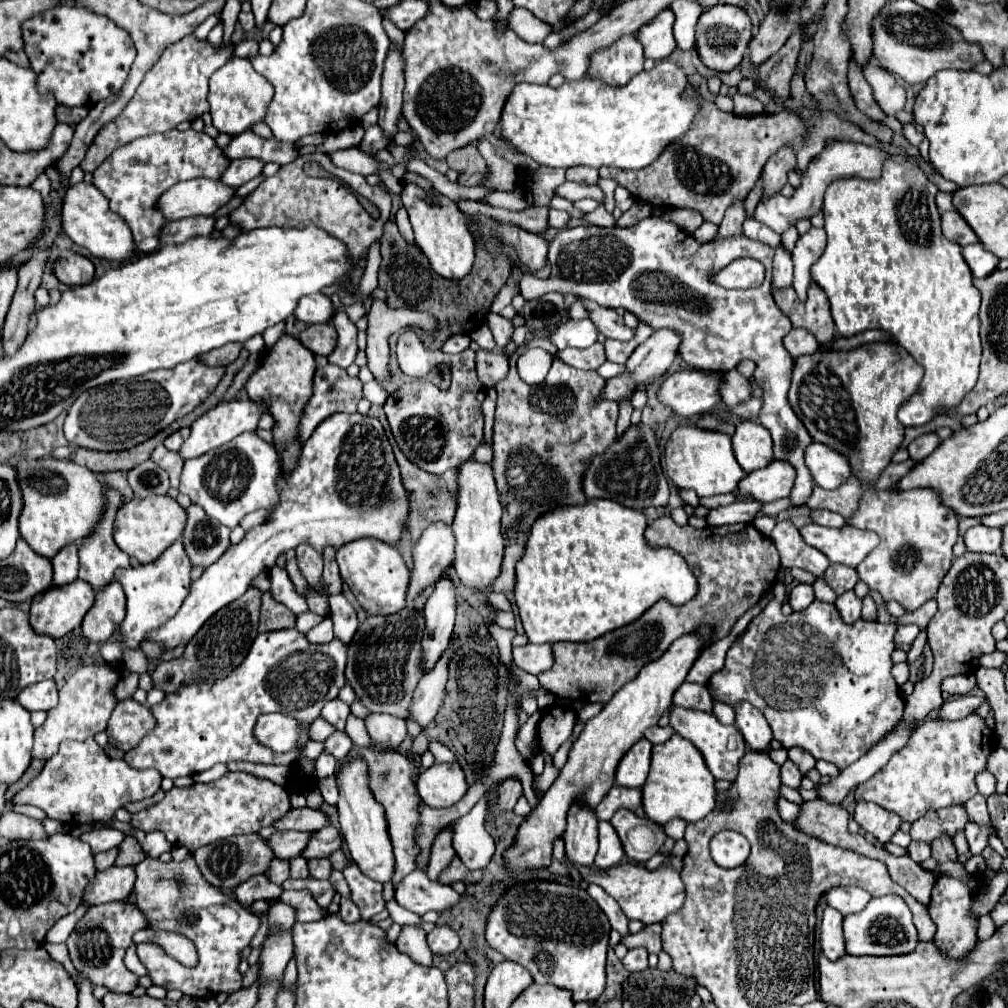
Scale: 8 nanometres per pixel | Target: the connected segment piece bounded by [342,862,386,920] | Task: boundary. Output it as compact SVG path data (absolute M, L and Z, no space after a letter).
M354 862L344 870L346 872L342 872L342 874L344 874L344 878L346 878L348 886L350 886L350 898L360 908L362 918L370 920L374 914L382 912L386 908L384 906L384 898L382 898L382 884L366 878L356 868Z

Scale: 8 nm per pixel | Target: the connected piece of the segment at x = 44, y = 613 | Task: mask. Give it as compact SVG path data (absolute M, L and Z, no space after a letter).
M74 580L74 584L66 586L52 586L46 592L40 592L38 596L32 598L32 608L30 608L30 624L38 634L46 634L52 638L62 638L68 632L72 632L76 626L80 626L84 614L92 608L94 604L94 590L90 584L84 580Z

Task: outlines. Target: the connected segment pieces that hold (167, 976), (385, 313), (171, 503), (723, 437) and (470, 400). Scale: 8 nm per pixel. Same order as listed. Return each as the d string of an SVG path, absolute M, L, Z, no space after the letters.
M188 856L184 862L174 862L172 860L170 864L164 864L158 858L146 858L144 862L140 862L136 866L134 892L128 896L128 900L136 902L140 906L140 910L146 914L152 928L170 928L174 932L180 932L180 934L188 936L190 940L194 940L194 944L198 948L198 966L188 970L182 964L174 962L174 958L164 954L158 946L138 944L136 946L138 948L138 958L148 968L148 974L150 974L154 984L164 986L166 990L178 988L182 994L192 996L192 998L208 998L212 994L232 994L232 992L242 988L242 974L238 972L238 964L240 964L240 958L242 958L242 950L252 942L254 934L258 932L260 920L252 912L242 908L238 902L234 902L228 896L220 894L218 888L208 884L202 878L202 874L200 874L200 870L198 870L192 856Z
M372 300L366 314L368 318L368 368L376 380L388 380L388 336L402 332L406 328L422 330L434 334L438 330L438 320L426 316L426 312L414 312L410 308L390 308L384 300Z
M148 496L148 498L132 498L122 504L116 522L114 522L114 542L126 552L132 560L140 564L148 564L156 560L174 540L182 536L182 528L186 522L186 510L170 496Z
M678 426L666 444L666 472L668 478L678 488L690 488L698 496L714 496L734 492L738 480L746 476L746 472L736 464L730 436L724 432L704 430L698 426Z
M464 350L456 356L444 354L444 360L448 360L452 370L452 384L448 390L440 390L432 382L414 380L390 394L384 404L384 412L400 450L410 462L432 474L458 468L462 462L472 458L474 450L484 440L484 418L480 412L480 402L482 394L486 394L486 388L478 382L476 376L474 352Z

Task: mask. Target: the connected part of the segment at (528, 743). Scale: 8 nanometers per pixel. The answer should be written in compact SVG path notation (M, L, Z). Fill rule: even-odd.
M540 710L526 720L526 724L520 728L516 736L516 748L524 760L530 760L534 756L534 744L536 744L536 730L538 730Z

